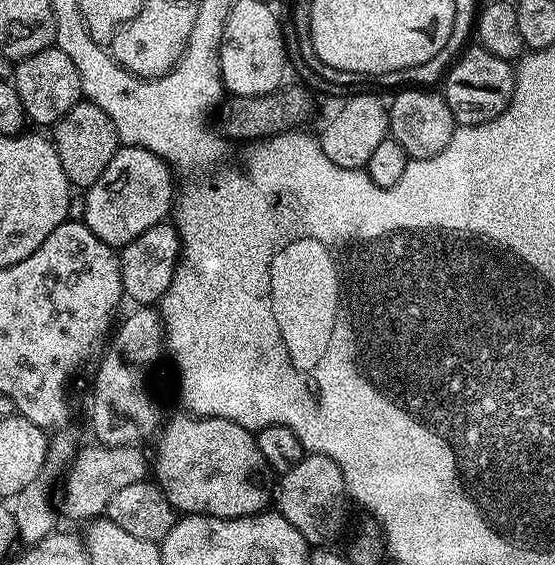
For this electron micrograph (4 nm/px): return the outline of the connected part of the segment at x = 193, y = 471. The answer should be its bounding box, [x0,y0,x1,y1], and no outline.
[152,416,276,517]

